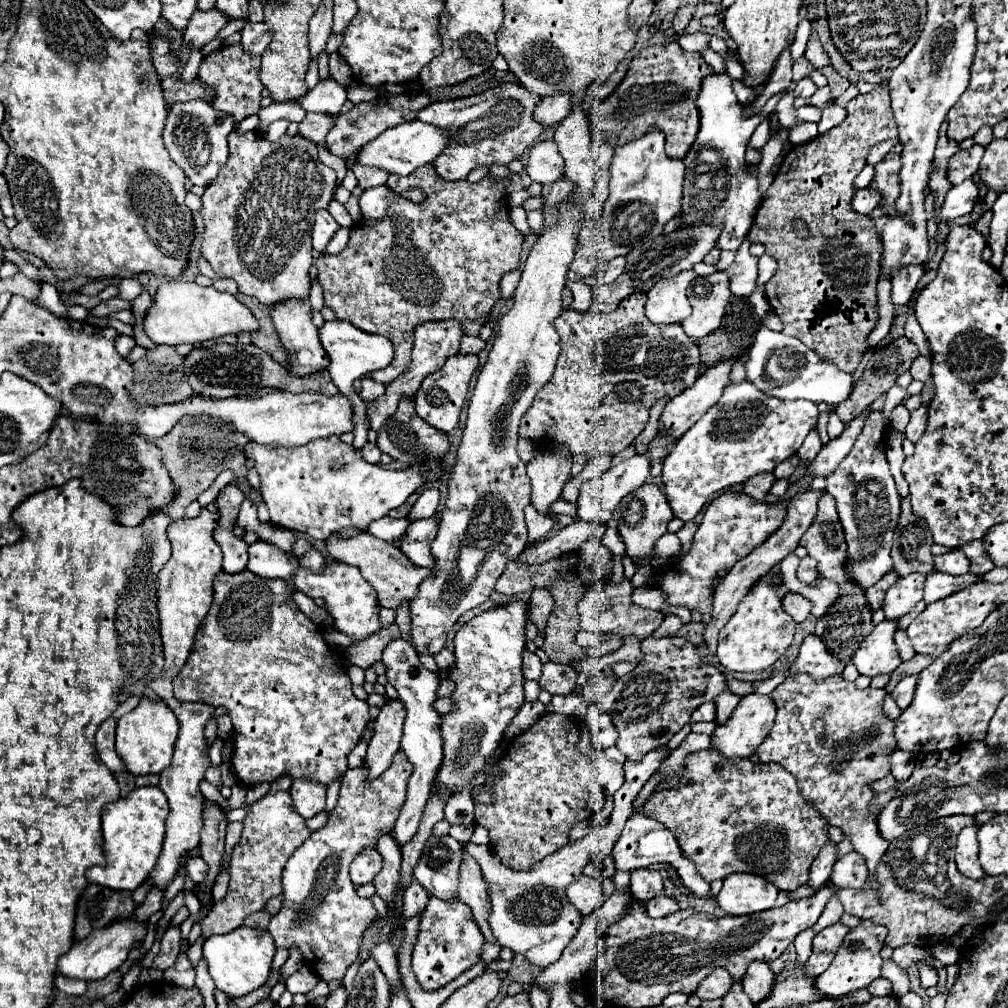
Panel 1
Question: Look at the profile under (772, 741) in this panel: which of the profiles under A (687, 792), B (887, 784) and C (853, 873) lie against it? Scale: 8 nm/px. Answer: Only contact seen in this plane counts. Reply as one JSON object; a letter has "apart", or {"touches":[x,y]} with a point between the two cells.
{"A":{"touches":[798,789]},"B":{"touches":[875,780]},"C":{"touches":[865,862]}}

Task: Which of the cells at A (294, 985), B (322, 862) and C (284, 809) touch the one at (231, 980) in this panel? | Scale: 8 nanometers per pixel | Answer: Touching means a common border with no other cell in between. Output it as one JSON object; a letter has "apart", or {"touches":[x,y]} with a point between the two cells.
{"A":"apart","B":{"touches":[272,937]},"C":{"touches":[224,934]}}

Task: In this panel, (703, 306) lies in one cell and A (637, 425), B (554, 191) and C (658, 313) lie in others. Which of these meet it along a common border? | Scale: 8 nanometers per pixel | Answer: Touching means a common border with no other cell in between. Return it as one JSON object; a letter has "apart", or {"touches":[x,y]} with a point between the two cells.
{"A":{"touches":[686,334]},"B":"apart","C":{"touches":[688,300]}}

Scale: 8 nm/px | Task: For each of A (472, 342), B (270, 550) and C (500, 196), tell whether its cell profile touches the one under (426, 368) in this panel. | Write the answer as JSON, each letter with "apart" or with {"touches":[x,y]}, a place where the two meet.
{"A":{"touches":[459,343]},"B":"apart","C":{"touches":[413,340]}}

